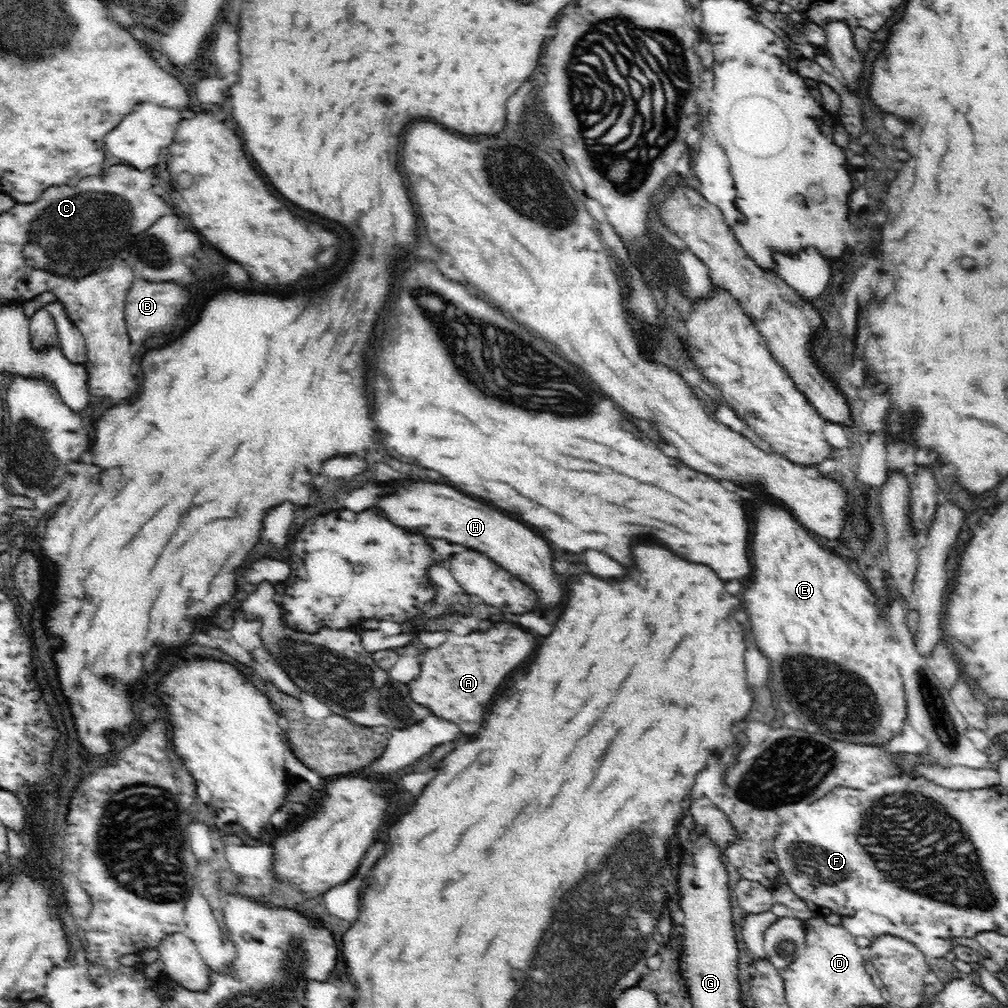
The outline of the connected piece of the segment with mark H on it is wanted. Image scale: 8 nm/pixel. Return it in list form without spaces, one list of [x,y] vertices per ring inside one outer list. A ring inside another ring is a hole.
[[[398,480],[390,482],[388,488],[388,494],[378,499],[378,508],[382,508],[390,522],[402,526],[408,532],[443,538],[484,554],[537,592],[540,614],[543,616],[550,614],[552,607],[558,606],[556,600],[560,600],[561,584],[557,582],[559,576],[552,567],[554,556],[550,554],[546,540],[534,534],[534,528],[528,530],[500,510],[468,498],[448,484]]]

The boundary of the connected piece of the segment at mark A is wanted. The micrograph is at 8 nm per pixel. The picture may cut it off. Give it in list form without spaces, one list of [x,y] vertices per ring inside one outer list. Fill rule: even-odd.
[[[510,621],[492,622],[490,628],[482,632],[474,630],[468,636],[446,632],[444,644],[422,654],[421,673],[416,680],[408,683],[410,696],[436,716],[458,724],[462,732],[480,732],[480,716],[484,716],[488,696],[496,692],[496,684],[500,684],[504,676],[512,674],[512,668],[518,668],[524,664],[524,660],[528,660],[532,644],[534,638],[528,632],[512,626]]]

